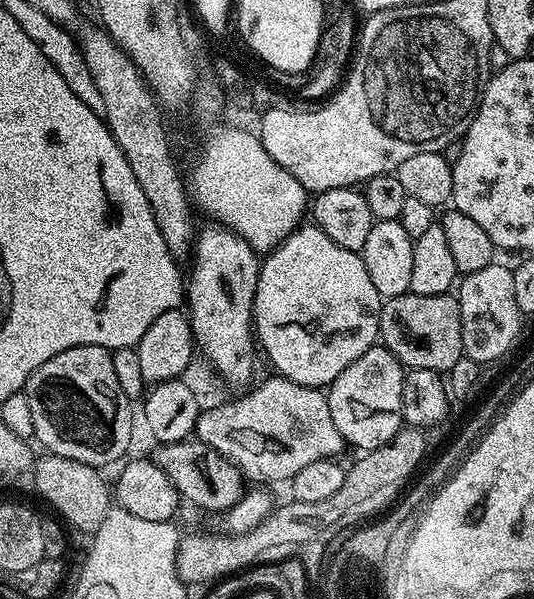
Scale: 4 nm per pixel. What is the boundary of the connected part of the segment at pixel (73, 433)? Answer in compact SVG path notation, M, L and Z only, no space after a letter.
M91 344L72 346L56 354L56 358L48 358L44 366L37 368L27 378L24 391L32 409L33 439L39 440L47 453L95 466L117 465L127 455L125 452L129 450L130 439L134 436L134 412L130 409L133 408L131 400L126 397L124 390L120 390L120 381L112 366L111 349Z

